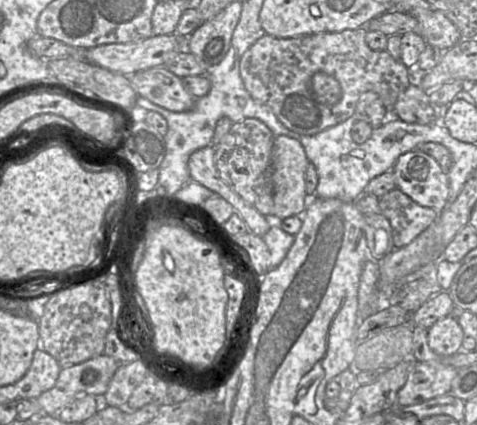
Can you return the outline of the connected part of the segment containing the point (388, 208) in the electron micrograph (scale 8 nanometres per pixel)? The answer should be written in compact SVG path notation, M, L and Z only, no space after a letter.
M397 187L379 198L379 207L390 223L395 249L411 243L440 213L417 204Z

